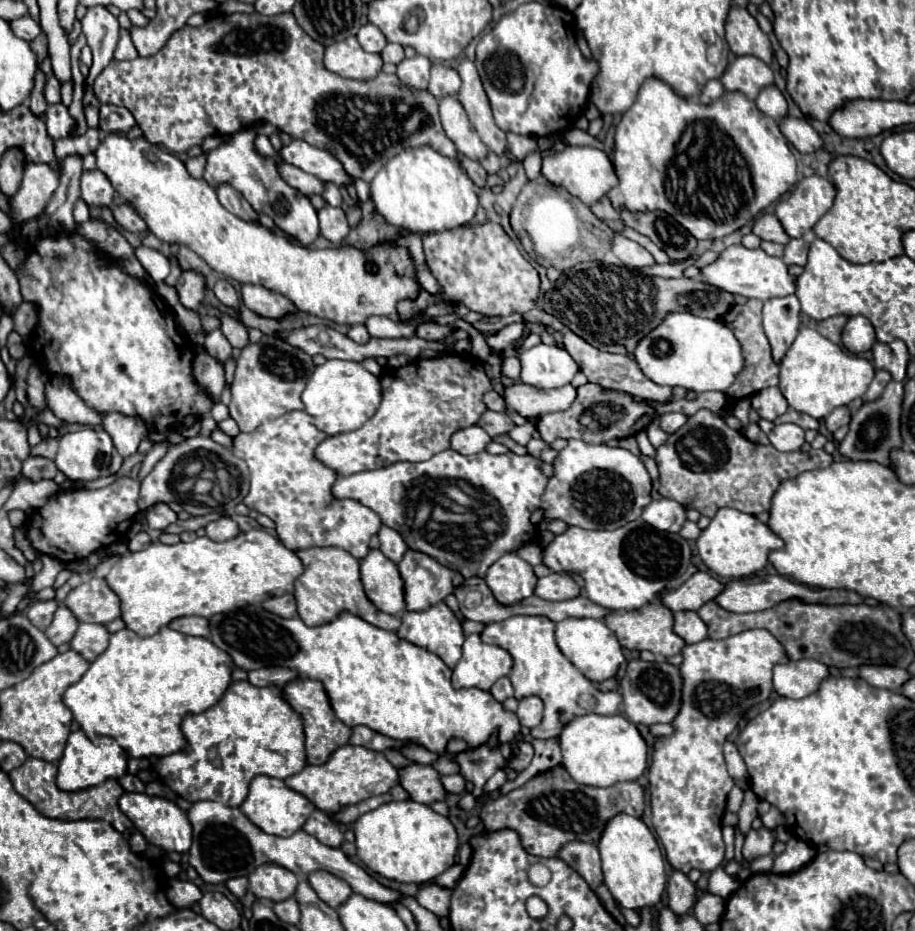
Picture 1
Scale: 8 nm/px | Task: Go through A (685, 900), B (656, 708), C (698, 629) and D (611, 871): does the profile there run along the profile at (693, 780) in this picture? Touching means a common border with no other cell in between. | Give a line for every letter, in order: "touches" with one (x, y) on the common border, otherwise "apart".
A: touches (679, 870)
B: touches (680, 694)
C: touches (696, 642)
D: touches (661, 847)

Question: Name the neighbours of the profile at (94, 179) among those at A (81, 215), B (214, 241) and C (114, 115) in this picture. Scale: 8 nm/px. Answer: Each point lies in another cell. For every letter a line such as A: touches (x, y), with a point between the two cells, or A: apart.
A: touches (84, 201)
B: touches (108, 180)
C: apart

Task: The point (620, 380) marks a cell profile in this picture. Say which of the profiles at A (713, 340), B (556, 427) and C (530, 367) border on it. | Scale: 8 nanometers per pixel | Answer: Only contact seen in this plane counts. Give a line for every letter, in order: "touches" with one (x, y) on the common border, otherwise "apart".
A: touches (641, 370)
B: touches (609, 388)
C: touches (573, 359)

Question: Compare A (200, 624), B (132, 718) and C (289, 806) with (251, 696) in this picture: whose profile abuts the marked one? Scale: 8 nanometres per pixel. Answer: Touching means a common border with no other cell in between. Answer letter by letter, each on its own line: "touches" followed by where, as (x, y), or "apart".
A: apart
B: touches (184, 717)
C: touches (253, 778)

